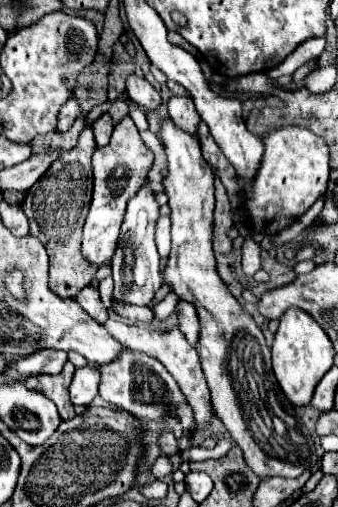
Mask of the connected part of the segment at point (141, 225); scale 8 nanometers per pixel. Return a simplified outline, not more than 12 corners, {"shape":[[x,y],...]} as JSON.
{"shape":[[143,183],[127,201],[113,297],[149,305],[163,285],[159,203]]}

